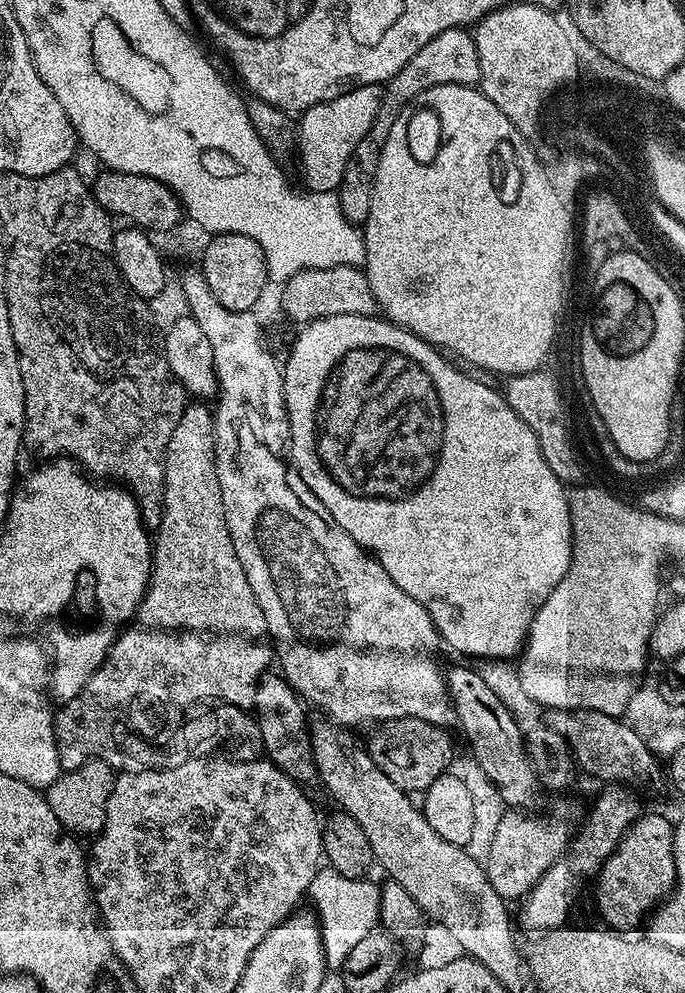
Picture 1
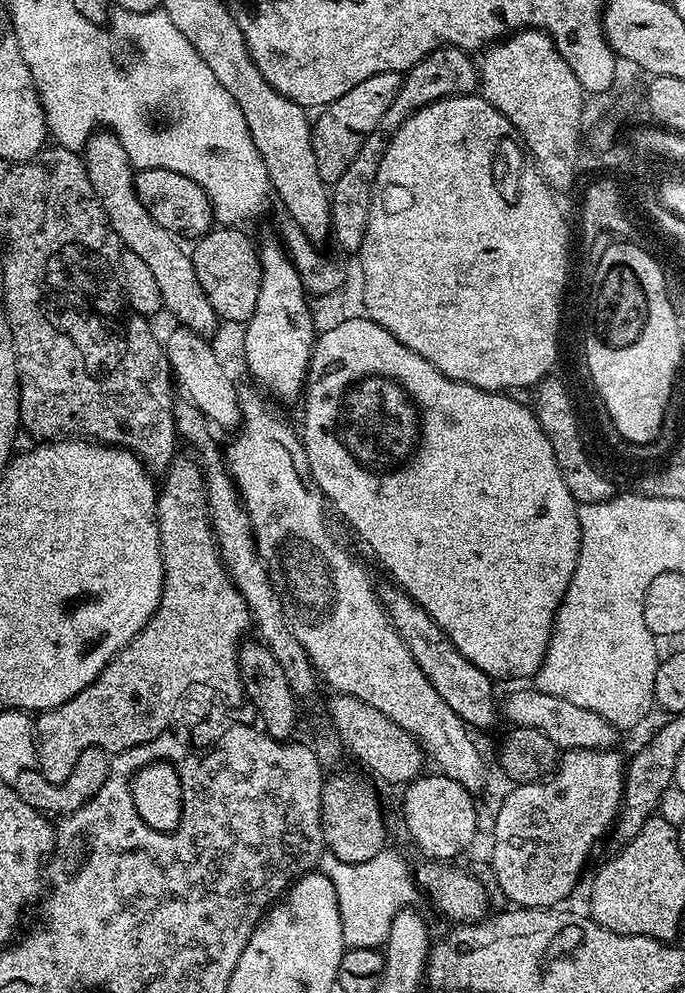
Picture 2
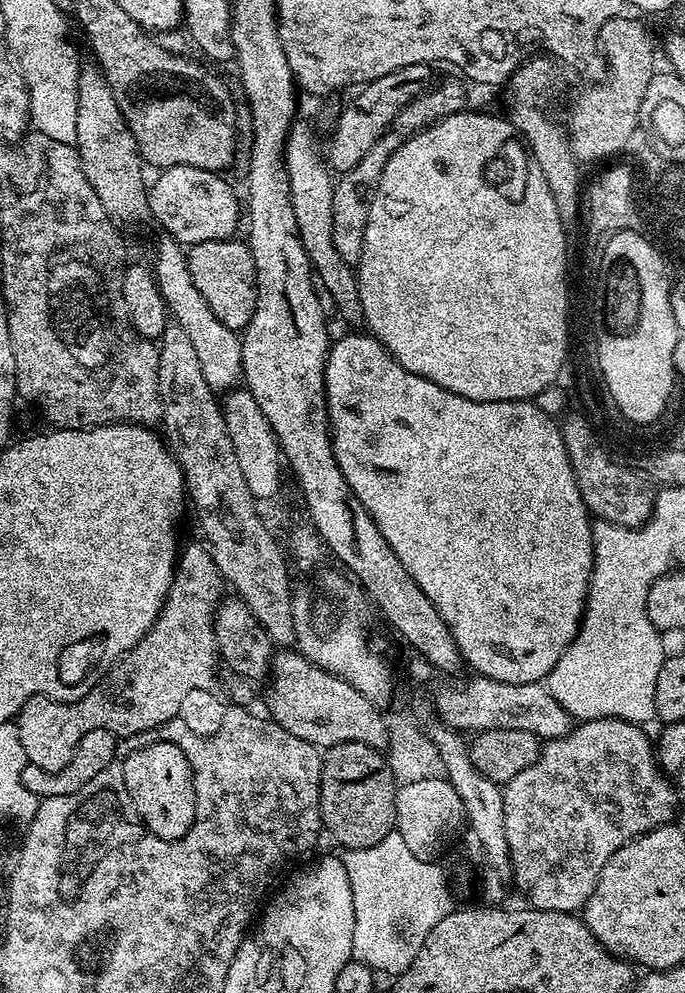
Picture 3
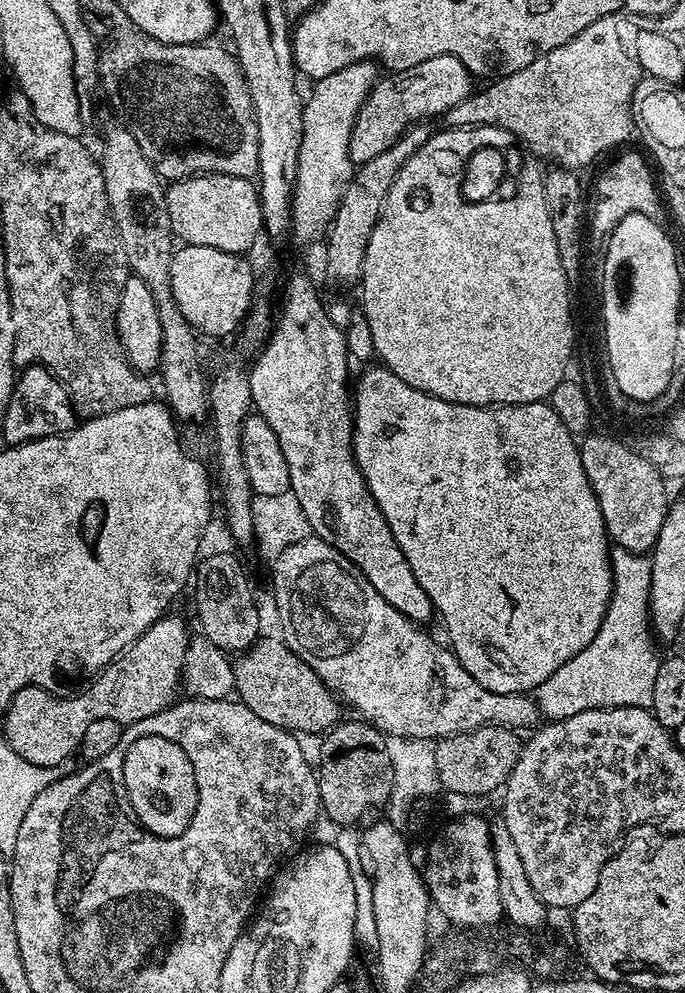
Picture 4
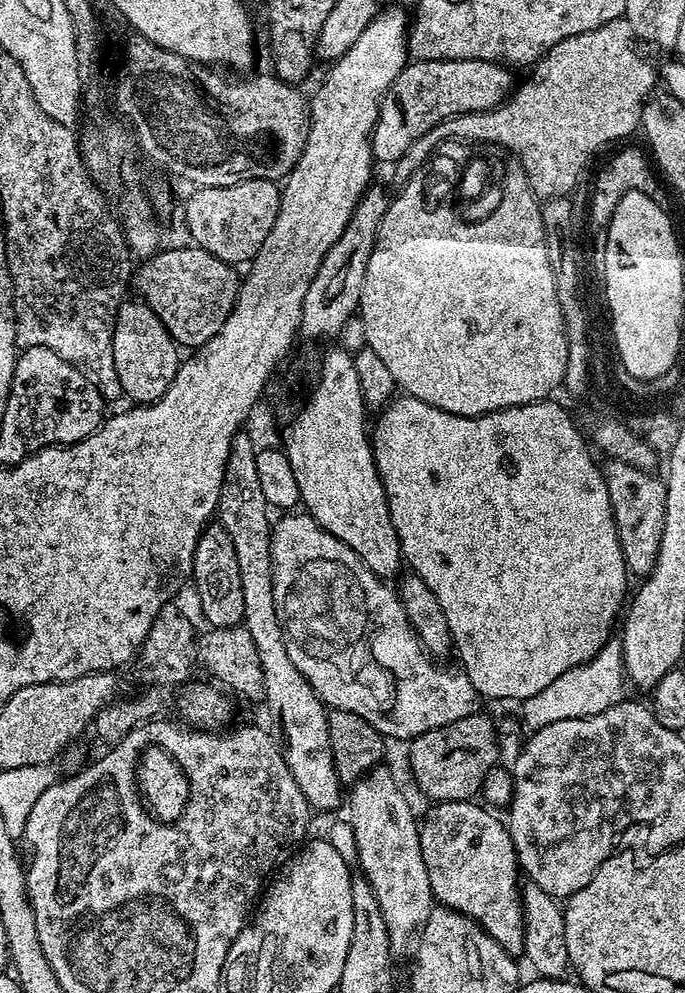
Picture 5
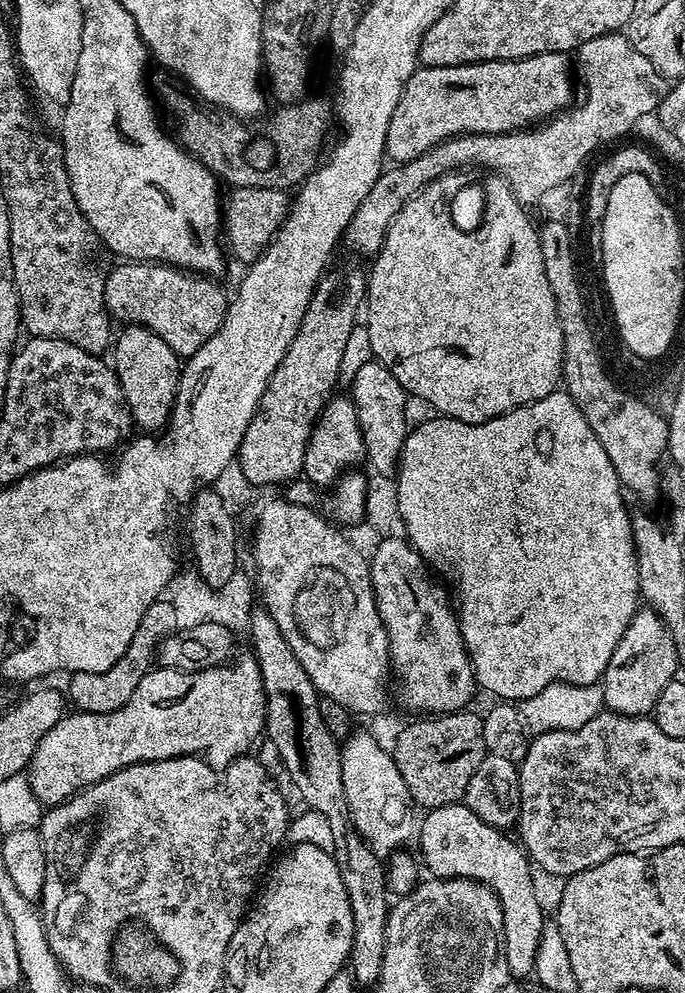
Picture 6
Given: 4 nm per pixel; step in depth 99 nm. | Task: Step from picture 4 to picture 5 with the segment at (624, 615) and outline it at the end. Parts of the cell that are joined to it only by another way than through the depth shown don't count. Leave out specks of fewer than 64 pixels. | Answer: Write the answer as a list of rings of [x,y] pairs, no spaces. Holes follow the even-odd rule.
[[[609,639],[600,648],[600,653],[584,664],[574,666],[554,678],[546,690],[538,690],[519,705],[520,716],[528,730],[550,726],[550,722],[562,722],[566,718],[586,718],[606,710],[625,699],[626,677],[624,674],[624,646],[619,639]]]

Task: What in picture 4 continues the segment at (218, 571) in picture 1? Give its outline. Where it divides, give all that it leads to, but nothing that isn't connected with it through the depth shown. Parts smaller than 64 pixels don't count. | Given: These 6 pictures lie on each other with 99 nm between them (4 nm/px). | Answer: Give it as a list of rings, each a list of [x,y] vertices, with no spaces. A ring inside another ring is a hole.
[[[165,614],[155,620],[127,652],[100,669],[95,679],[84,686],[89,688],[82,689],[77,696],[64,696],[68,694],[48,692],[45,688],[18,690],[2,716],[2,736],[14,754],[34,766],[56,770],[63,760],[77,755],[82,734],[86,734],[92,723],[113,720],[127,726],[176,703],[182,688],[184,661],[188,659],[190,631],[182,617],[172,615]]]

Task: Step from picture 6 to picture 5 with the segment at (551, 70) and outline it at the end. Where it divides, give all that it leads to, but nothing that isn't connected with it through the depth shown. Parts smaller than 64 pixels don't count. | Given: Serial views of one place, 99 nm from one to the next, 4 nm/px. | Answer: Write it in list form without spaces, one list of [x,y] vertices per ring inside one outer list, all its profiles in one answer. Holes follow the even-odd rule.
[[[412,60],[404,65],[404,69],[394,78],[394,82],[388,88],[387,94],[382,98],[376,125],[372,127],[372,159],[380,160],[388,166],[395,165],[402,154],[422,134],[429,132],[434,126],[438,126],[441,120],[449,120],[452,116],[464,116],[468,112],[481,112],[496,108],[503,100],[507,100],[514,88],[514,79],[507,67],[503,64],[491,64],[481,60]]]

